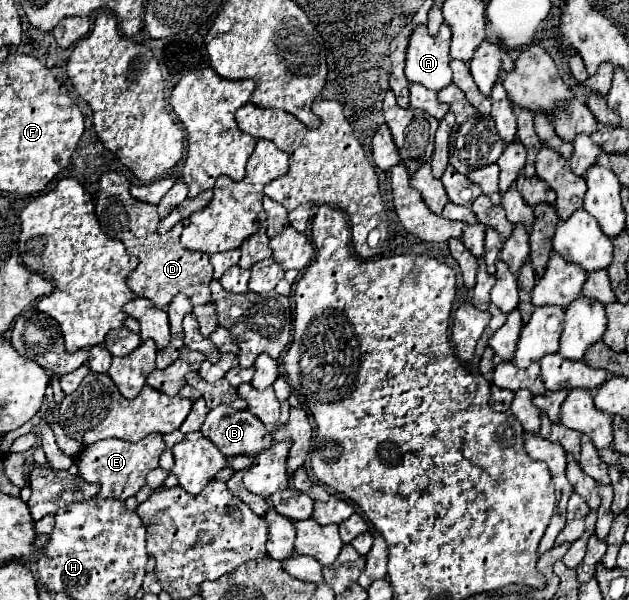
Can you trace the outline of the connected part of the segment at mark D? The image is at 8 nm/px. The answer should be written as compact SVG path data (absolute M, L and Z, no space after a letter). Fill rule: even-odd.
M107 172L99 180L99 192L95 200L95 216L103 232L111 238L121 240L127 246L127 252L139 258L139 266L127 278L129 288L137 296L149 298L161 310L167 310L167 304L171 304L173 296L177 292L183 292L193 304L193 314L201 324L201 334L209 336L211 332L215 332L215 326L219 326L215 306L211 306L213 300L211 300L209 284L213 280L213 268L209 256L203 252L191 252L181 246L179 236L183 228L189 224L187 220L179 222L167 234L157 234L157 226L159 226L157 206L133 200L133 196L129 194L129 186L131 184L125 176L117 172Z

